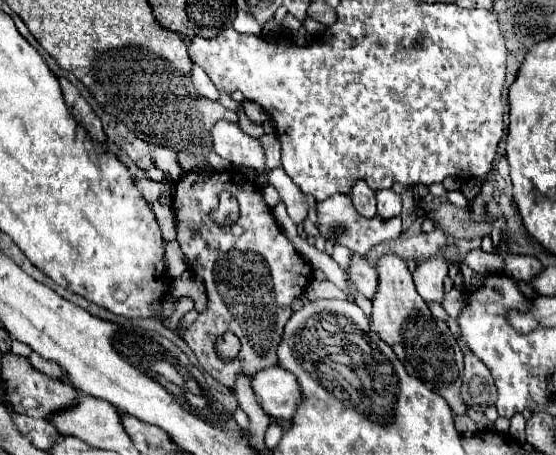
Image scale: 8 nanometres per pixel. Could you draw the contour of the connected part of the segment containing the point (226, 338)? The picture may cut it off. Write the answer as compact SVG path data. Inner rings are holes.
M223 333L217 337L217 343L215 343L215 351L221 359L229 361L229 359L235 359L237 353L239 353L239 341L233 333Z

